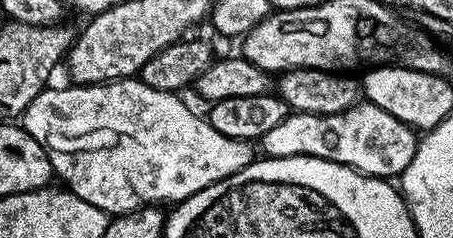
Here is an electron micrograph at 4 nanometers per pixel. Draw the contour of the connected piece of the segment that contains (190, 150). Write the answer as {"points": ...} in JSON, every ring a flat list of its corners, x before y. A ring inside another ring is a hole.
{"points":[[139,77,122,78,115,82,102,82,94,86,82,86,79,84,68,84,65,90,52,90,46,88,39,96,35,98,28,107,25,108,22,115,22,125,24,131,46,152,46,156,52,165,52,173,57,179,61,178,63,185,72,193,77,194,86,204,94,204,94,208,102,208,104,213,109,216,123,216,131,214,132,211,140,209,141,206,149,204,160,204,172,202,179,204,184,199,189,198,191,194,196,194,199,190,205,190,210,184,221,182,223,178,228,178,234,172,246,168,254,161,252,154,253,143,243,138,231,138,222,136,212,125,208,123,207,117,195,114,186,103,180,99,181,95,176,92,162,92,158,88,150,88,150,84,140,81]]}

